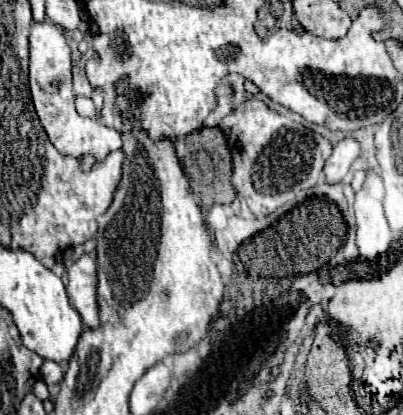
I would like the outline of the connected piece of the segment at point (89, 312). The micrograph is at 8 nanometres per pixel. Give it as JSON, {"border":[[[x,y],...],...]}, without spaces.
{"border":[[[92,254],[80,256],[68,270],[68,298],[88,328],[100,326],[98,264]]]}

